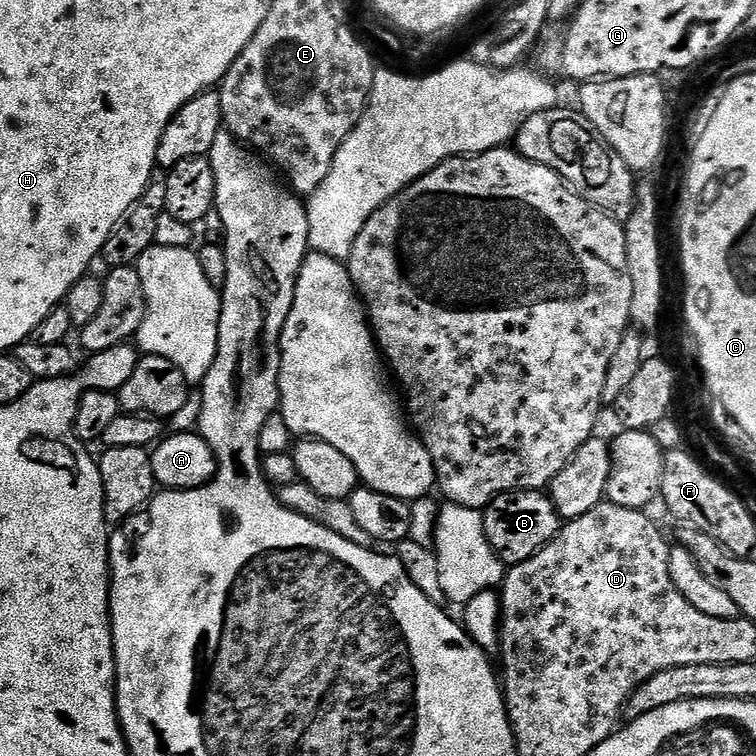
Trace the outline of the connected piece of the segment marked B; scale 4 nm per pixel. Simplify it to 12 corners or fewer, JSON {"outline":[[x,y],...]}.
{"outline":[[547,491],[498,494],[484,533],[506,566],[526,562],[560,533]]}

